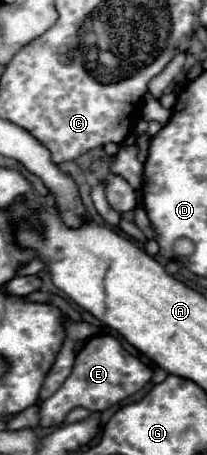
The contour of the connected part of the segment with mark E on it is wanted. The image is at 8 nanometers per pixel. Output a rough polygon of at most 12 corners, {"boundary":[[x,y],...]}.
{"boundary":[[94,335],[70,377],[40,403],[58,427],[84,407],[106,411],[140,391],[152,369],[118,339]]}

